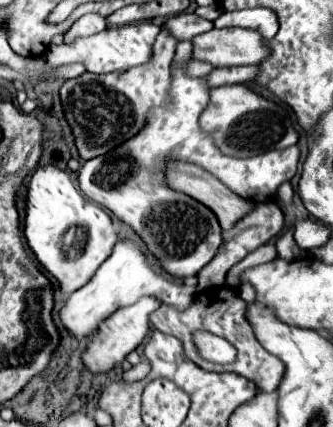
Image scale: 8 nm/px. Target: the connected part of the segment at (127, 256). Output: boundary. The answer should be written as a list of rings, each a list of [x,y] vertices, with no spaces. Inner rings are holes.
[[[119,241],[113,247],[113,253],[95,271],[91,281],[67,297],[65,305],[57,311],[57,327],[65,329],[71,337],[81,341],[81,339],[89,337],[99,327],[99,323],[103,319],[107,319],[111,313],[115,313],[121,307],[133,305],[143,295],[153,295],[155,299],[159,299],[165,305],[179,307],[179,311],[183,307],[189,307],[191,299],[193,299],[191,289],[187,289],[183,285],[177,285],[177,283],[169,281],[161,271],[155,271],[147,263],[143,251],[135,243]]]

